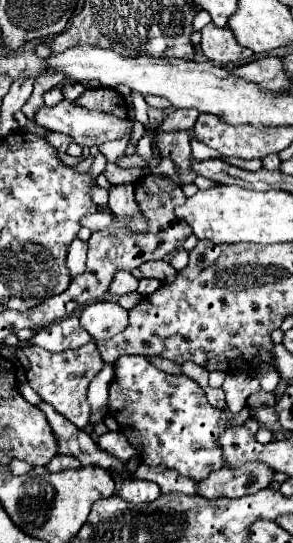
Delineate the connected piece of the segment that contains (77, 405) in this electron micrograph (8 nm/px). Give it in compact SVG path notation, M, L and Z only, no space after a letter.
M95 341L79 347L79 349L71 349L71 351L63 351L63 353L51 353L39 347L25 347L25 357L29 361L27 367L27 381L29 385L37 391L37 395L53 405L53 409L57 409L61 415L65 415L75 427L83 429L89 423L89 405L87 405L87 387L91 383L91 379L97 377L97 373L103 367L103 359L99 357L99 351L95 349Z

